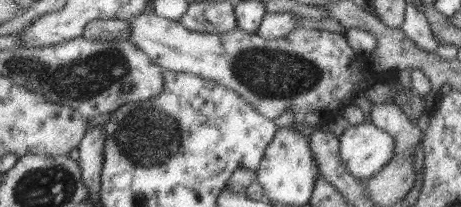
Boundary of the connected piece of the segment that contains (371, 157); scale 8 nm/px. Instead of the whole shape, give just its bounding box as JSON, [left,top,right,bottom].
[338,122,394,180]

